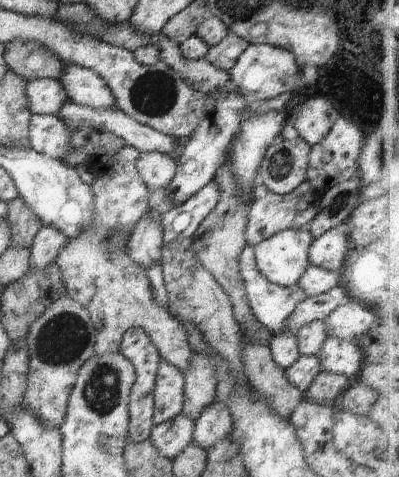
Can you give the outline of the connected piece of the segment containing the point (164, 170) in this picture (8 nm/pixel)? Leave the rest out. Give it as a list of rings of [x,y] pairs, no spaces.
[[[161,152],[140,153],[135,168],[150,192],[166,189],[175,176],[177,164],[173,155]]]

